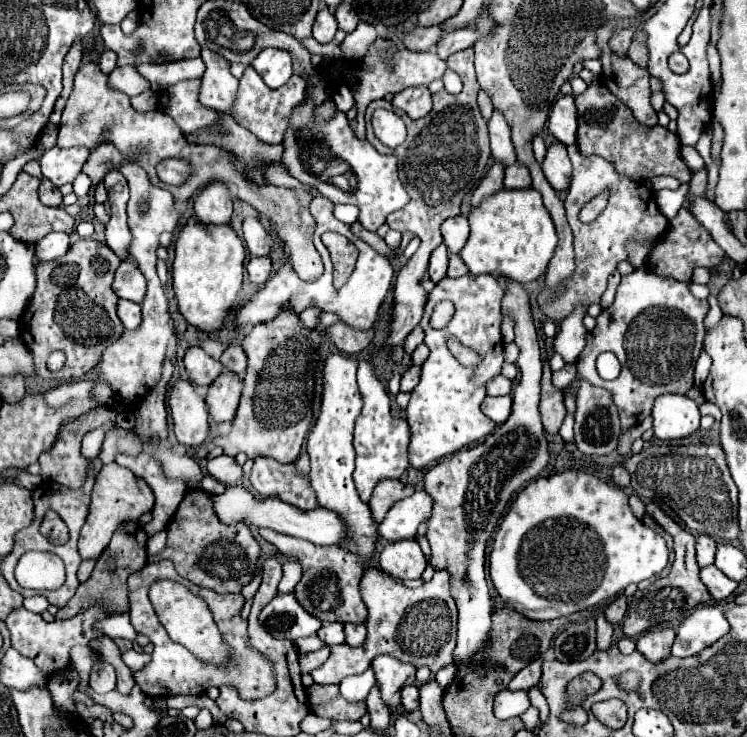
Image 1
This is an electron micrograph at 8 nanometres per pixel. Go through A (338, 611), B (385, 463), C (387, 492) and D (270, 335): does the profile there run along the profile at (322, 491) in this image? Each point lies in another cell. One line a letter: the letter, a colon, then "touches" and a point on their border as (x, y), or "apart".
A: touches (352, 551)
B: touches (352, 436)
C: touches (371, 514)
D: touches (307, 434)

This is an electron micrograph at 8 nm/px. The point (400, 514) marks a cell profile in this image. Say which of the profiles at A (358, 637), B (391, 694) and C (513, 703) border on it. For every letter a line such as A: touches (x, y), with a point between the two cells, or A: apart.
A: apart
B: apart
C: apart

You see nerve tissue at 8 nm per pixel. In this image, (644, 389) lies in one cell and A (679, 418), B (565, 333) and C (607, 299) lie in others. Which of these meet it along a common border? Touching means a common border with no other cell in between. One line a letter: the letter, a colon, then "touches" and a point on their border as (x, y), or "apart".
A: touches (663, 393)
B: touches (583, 349)
C: touches (614, 294)

